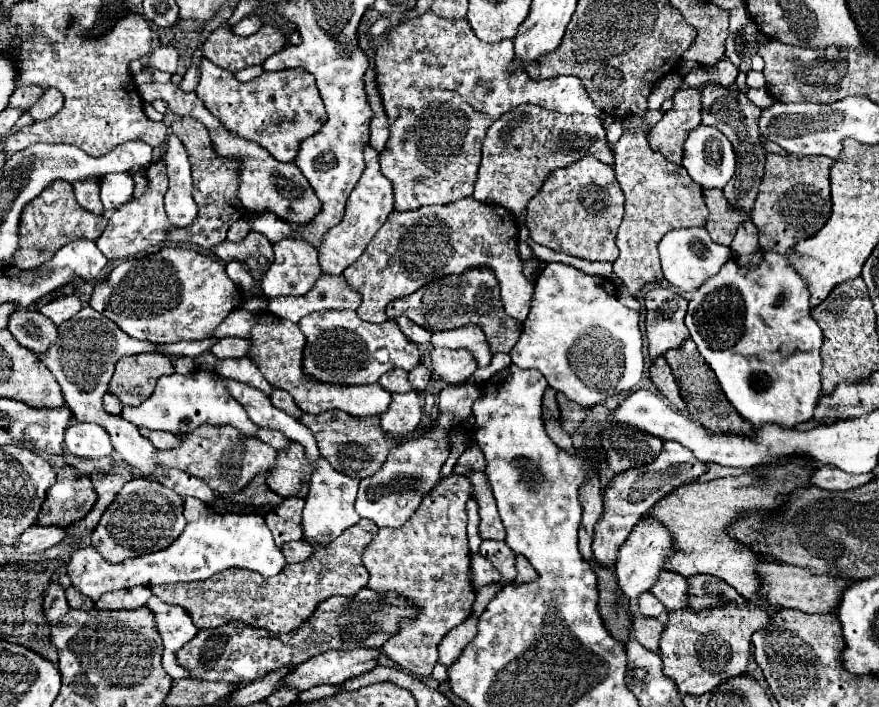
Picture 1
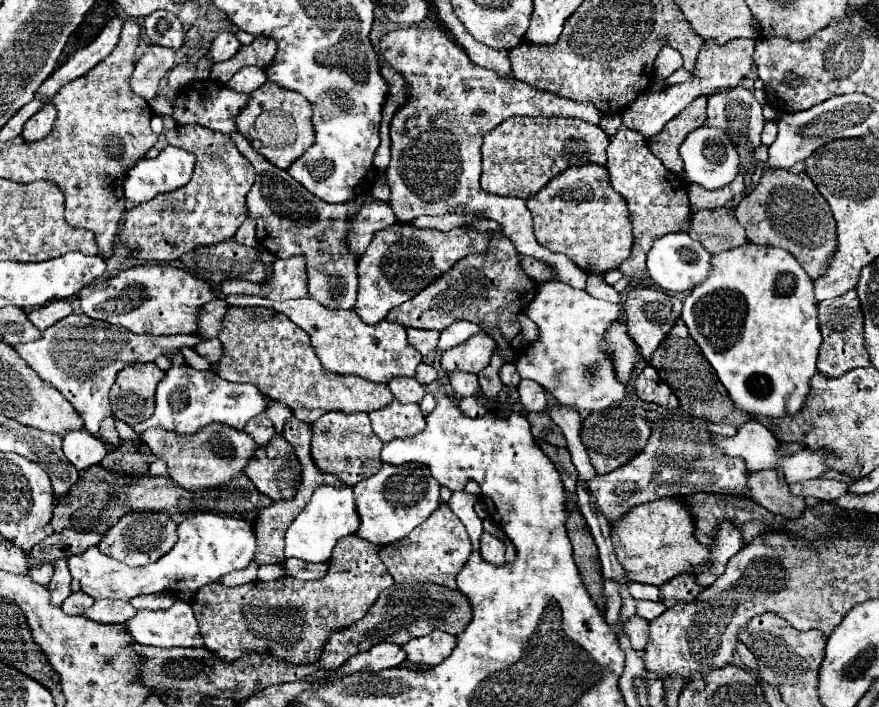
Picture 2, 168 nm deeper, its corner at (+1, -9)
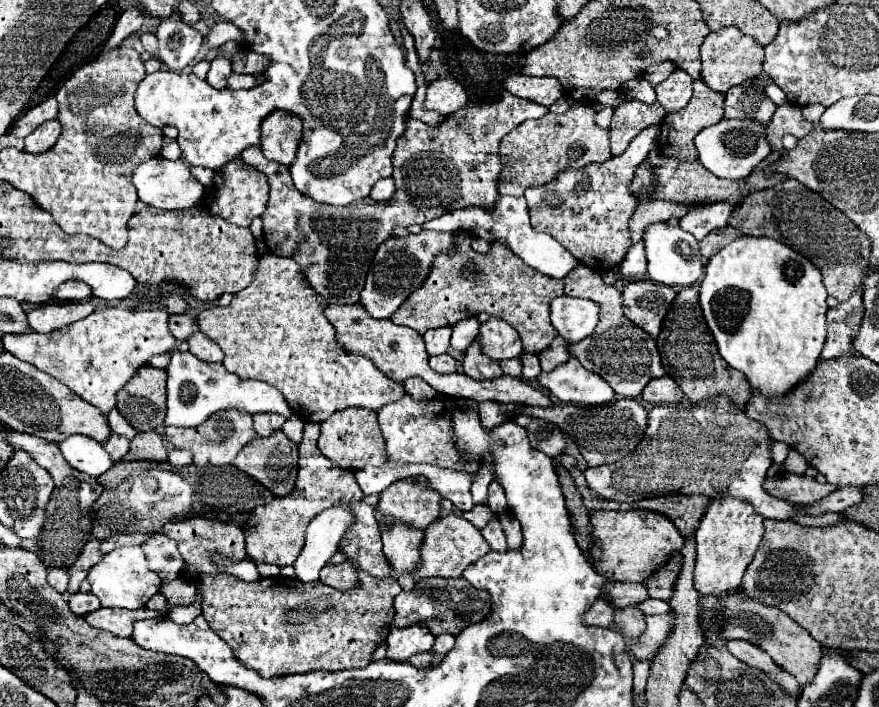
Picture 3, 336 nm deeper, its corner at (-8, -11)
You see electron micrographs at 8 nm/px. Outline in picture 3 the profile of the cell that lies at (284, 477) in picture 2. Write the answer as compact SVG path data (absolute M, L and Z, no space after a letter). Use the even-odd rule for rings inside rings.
M278 430L278 432L274 432L274 436L254 438L252 444L246 444L246 448L242 448L242 452L238 452L238 456L234 458L232 464L238 470L256 478L260 484L264 484L274 496L286 496L294 490L294 482L296 482L296 474L298 474L298 448L292 440L286 438L286 434L282 430Z

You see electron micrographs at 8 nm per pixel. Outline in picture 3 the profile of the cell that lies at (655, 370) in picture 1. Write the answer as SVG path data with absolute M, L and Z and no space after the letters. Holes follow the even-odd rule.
M670 376L650 380L642 392L642 400L650 404L676 404L682 400L682 396L684 392L678 388L678 384L674 384Z

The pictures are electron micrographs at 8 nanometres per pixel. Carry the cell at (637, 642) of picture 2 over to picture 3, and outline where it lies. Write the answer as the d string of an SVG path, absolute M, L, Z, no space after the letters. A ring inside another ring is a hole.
M626 606L626 608L620 608L620 610L616 608L614 624L620 628L620 632L626 638L638 638L646 628L644 614L636 606Z

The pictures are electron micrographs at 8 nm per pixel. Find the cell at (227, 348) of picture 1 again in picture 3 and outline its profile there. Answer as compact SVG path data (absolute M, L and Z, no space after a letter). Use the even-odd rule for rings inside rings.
M194 332L194 336L190 336L188 342L188 350L204 362L222 362L224 354L218 348L218 344L214 344L214 340L210 340L208 336L204 336L202 332Z

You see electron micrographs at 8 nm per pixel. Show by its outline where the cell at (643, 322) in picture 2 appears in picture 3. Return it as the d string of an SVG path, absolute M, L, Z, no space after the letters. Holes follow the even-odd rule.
M652 280L628 282L622 290L624 314L644 332L650 332L650 336L656 338L660 334L662 320L674 296L676 296L674 288L654 284Z

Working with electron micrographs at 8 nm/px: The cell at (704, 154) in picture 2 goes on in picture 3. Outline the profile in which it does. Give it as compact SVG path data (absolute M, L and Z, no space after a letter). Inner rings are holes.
M722 118L718 124L702 128L694 142L700 154L698 158L704 164L704 168L710 170L714 176L720 176L726 180L746 178L754 170L754 166L758 166L772 152L766 138L766 126L748 118L744 120Z

